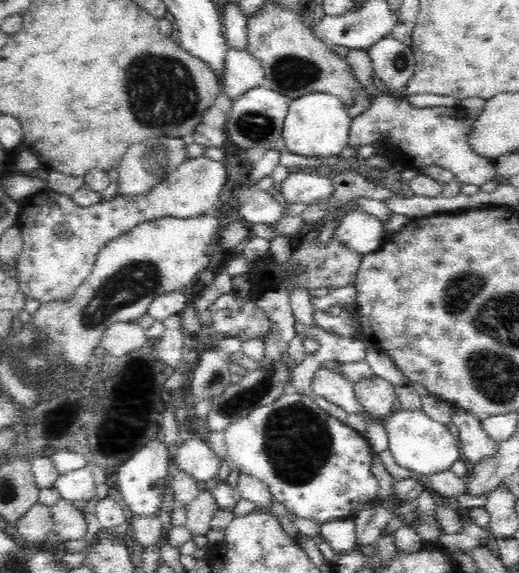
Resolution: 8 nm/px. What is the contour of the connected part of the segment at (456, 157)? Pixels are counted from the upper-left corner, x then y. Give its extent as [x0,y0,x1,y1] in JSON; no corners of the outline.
[348,92,496,185]

